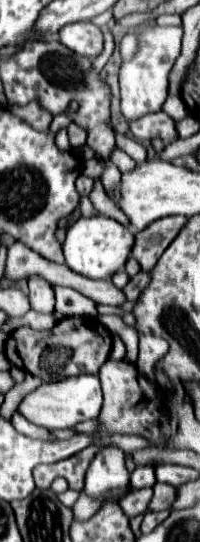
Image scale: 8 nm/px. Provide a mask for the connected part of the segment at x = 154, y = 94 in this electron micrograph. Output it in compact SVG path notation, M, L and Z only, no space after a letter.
M150 24L142 26L138 30L138 36L140 36L138 54L130 62L124 62L120 68L120 112L128 122L138 120L144 114L158 112L164 100L168 98L168 74L174 60L180 54L182 28L180 26L160 28L156 24Z

